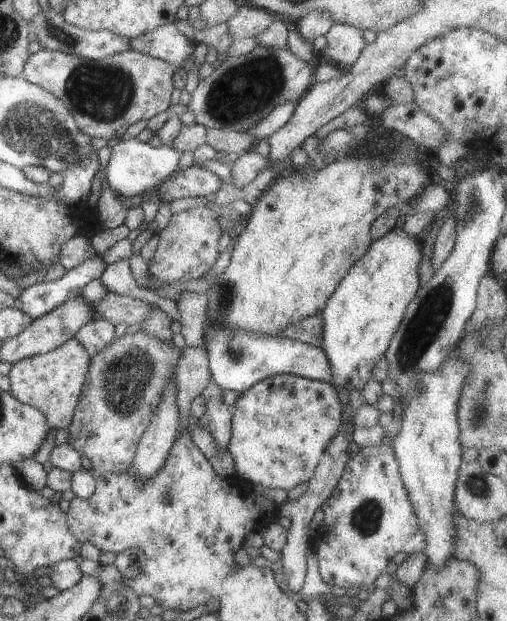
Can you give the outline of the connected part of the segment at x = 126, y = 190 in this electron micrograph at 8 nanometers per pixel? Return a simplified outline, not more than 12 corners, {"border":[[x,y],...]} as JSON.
{"border":[[137,137],[112,149],[106,183],[140,196],[173,175],[180,154]]}

